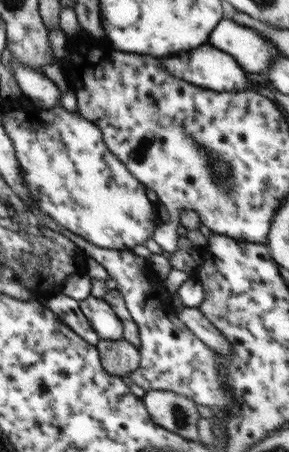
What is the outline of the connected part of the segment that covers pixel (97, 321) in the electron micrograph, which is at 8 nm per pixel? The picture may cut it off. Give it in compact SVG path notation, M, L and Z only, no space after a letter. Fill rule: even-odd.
M89 296L81 305L85 317L100 339L123 338L123 322L103 299Z

